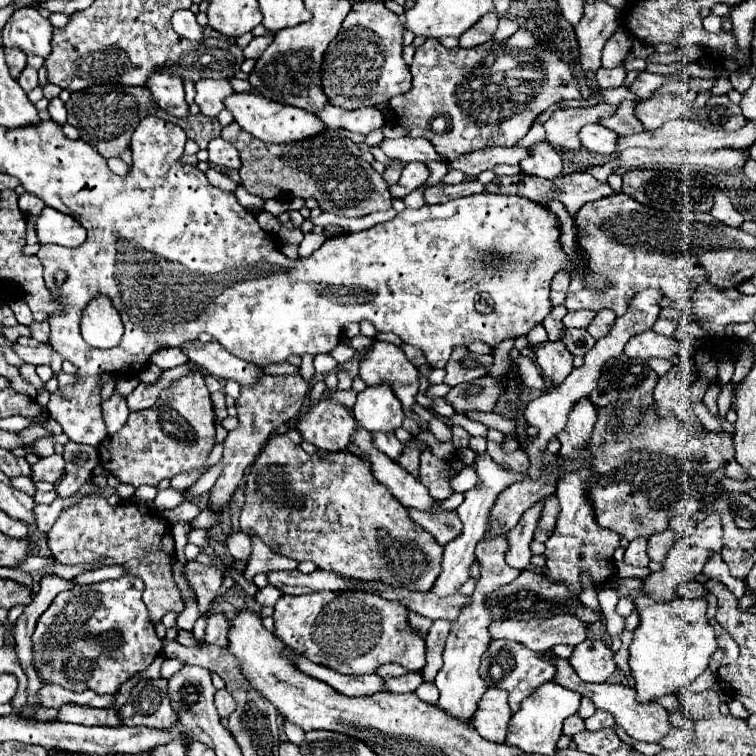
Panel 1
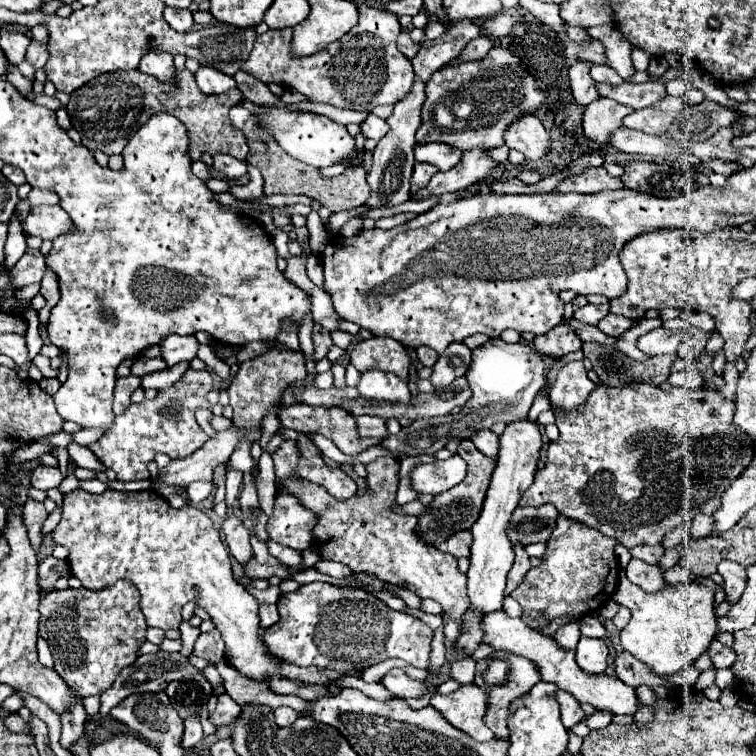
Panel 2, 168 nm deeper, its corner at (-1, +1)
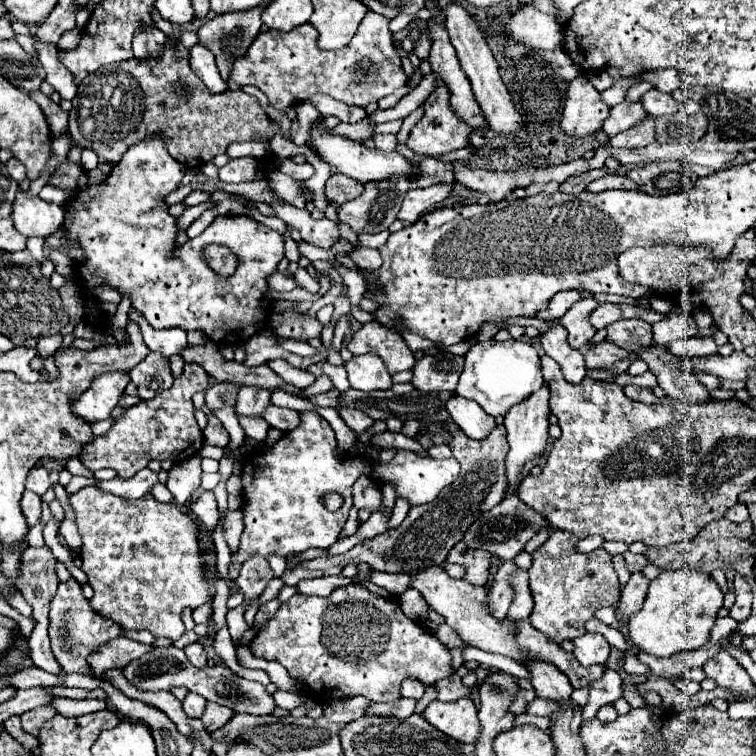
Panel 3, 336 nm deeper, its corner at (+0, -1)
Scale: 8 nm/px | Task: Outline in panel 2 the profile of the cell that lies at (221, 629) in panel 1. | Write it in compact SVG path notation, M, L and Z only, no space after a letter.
M217 628L213 632L207 632L207 634L201 634L195 642L195 650L193 654L195 656L201 656L213 664L221 662L223 660L223 650L225 650L225 644L221 640L221 634L217 632Z

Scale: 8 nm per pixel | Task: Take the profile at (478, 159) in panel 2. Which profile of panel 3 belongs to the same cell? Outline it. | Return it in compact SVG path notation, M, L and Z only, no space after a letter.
M436 184L430 188L408 190L402 202L402 210L398 212L398 220L414 224L428 208L444 202L450 196L450 190L452 190L452 184Z

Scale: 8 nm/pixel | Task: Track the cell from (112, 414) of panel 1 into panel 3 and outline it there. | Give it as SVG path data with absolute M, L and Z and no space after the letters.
M150 352L132 372L130 380L136 384L139 397L142 400L154 398L162 390L168 390L174 382L170 360L162 354Z

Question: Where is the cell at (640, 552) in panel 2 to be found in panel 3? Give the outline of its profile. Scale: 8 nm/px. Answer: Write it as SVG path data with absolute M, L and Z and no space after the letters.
M624 552L624 560L626 560L626 566L628 566L630 574L640 572L640 570L642 570L642 568L648 564L648 560L646 560L646 556L644 556L644 554L632 554L632 552Z

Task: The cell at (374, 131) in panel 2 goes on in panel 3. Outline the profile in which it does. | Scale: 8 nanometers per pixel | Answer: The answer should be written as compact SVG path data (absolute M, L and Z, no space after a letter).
M376 134L374 144L376 144L376 148L380 148L384 152L394 152L396 150L396 136L394 134Z

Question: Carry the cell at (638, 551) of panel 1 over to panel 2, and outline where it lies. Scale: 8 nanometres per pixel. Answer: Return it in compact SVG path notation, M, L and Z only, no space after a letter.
M631 558L631 562L627 564L625 574L633 584L637 584L645 592L657 592L665 586L663 570L659 566L651 566L651 564L645 564L635 558Z

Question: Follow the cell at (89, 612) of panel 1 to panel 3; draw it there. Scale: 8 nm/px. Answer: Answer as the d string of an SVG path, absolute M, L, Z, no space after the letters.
M68 578L66 582L58 584L58 592L52 598L50 606L50 642L52 642L52 652L66 672L80 672L80 674L90 674L90 666L86 662L88 654L94 652L98 646L106 644L112 638L122 636L122 626L118 626L114 620L98 614L92 610L88 600L82 596L82 588L74 578Z

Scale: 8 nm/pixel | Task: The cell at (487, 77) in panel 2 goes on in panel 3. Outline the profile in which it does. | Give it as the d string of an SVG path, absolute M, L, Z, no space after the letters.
M438 86L436 92L426 100L424 104L424 116L422 120L414 126L414 130L410 132L410 138L406 142L406 146L416 152L416 154L428 154L428 156L444 156L452 150L464 148L468 144L468 136L472 134L472 128L466 126L466 122L460 122L460 118L456 118L456 114L450 110L450 102L448 102L448 88Z

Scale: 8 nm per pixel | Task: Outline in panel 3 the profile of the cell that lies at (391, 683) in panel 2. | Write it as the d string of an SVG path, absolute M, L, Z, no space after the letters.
M452 674L452 676L436 682L436 690L438 690L440 702L454 702L454 700L460 700L464 696L470 696L470 692L472 692L472 688L462 684L462 678L458 674Z

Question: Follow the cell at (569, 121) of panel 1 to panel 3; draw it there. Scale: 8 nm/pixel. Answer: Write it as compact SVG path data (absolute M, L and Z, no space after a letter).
M622 102L610 108L610 116L604 120L602 130L608 136L614 136L618 132L624 132L636 124L640 124L644 118L648 118L650 114L644 110L644 106L640 102Z

